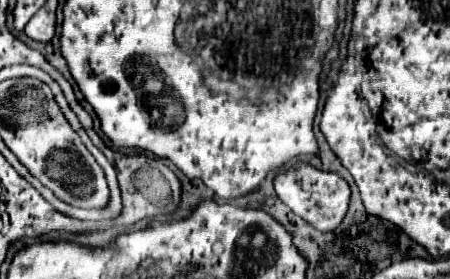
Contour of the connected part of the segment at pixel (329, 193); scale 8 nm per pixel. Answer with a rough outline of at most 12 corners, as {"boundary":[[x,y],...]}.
{"boundary":[[296,161],[274,177],[278,197],[318,231],[342,221],[340,175]]}

